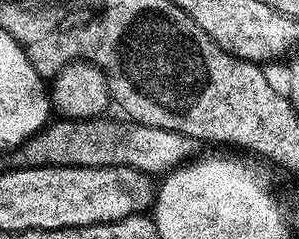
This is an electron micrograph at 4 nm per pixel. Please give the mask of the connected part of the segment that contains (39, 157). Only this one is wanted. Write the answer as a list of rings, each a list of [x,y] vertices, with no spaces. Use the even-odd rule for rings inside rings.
[[[99,116],[93,120],[54,120],[45,128],[29,135],[21,143],[18,158],[23,167],[28,166],[117,166],[129,164],[151,176],[169,172],[193,159],[195,139],[176,130],[156,126],[135,125],[134,135],[122,130],[114,122],[105,122]]]

